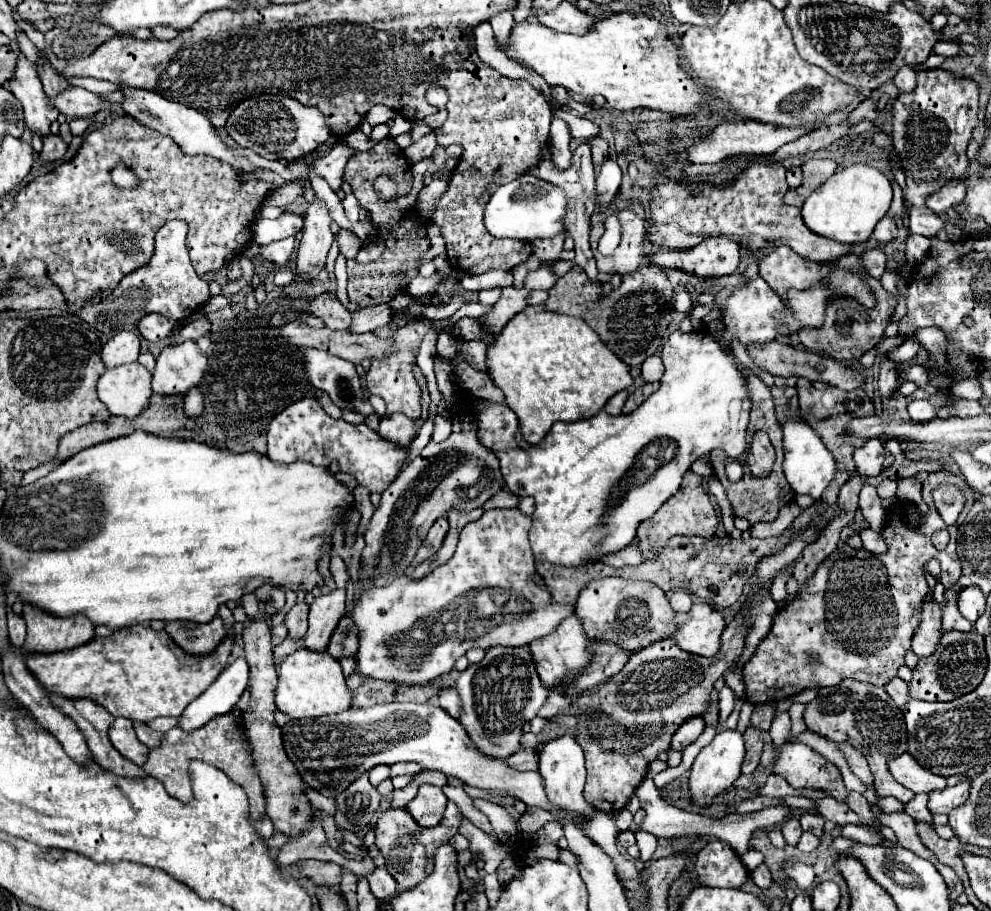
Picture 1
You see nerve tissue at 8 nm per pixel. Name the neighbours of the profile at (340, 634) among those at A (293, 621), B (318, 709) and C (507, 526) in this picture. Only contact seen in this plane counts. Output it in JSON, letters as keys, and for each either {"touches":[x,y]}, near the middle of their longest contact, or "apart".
{"A":"apart","B":{"touches":[331,655]},"C":{"touches":[357,629]}}

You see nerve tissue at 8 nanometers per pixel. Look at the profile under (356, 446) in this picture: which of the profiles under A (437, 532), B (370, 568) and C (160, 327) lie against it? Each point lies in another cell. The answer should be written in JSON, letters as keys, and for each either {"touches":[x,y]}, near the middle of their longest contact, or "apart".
{"A":"apart","B":{"touches":[390,483]},"C":"apart"}

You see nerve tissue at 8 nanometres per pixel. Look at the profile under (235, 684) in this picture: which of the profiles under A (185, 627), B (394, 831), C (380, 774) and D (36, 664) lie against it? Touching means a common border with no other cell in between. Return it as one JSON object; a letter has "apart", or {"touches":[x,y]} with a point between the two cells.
{"A":"apart","B":"apart","C":"apart","D":{"touches":[205,690]}}

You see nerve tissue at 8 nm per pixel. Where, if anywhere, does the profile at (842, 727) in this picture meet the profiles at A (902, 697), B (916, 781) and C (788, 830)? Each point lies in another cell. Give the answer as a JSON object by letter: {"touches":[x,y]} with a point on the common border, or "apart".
{"A":{"touches":[891,698]},"B":{"touches":[898,781]},"C":"apart"}

